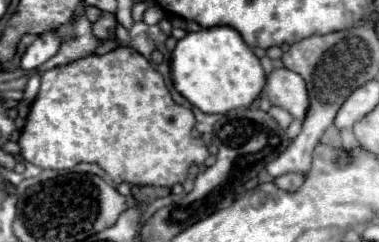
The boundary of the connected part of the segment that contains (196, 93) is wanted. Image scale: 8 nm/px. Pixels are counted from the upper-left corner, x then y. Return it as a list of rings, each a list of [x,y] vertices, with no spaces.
[[[231,26],[203,28],[181,38],[173,50],[171,78],[175,90],[205,114],[227,114],[233,108],[245,108],[265,86],[259,58]]]

